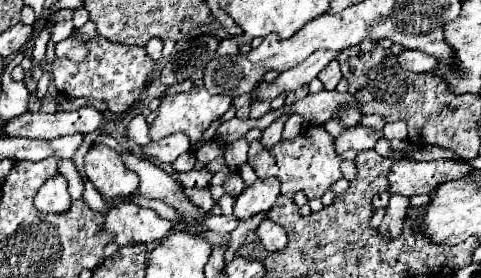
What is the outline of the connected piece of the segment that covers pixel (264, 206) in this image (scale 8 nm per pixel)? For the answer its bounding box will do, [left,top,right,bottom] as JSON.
[234,178,280,220]

